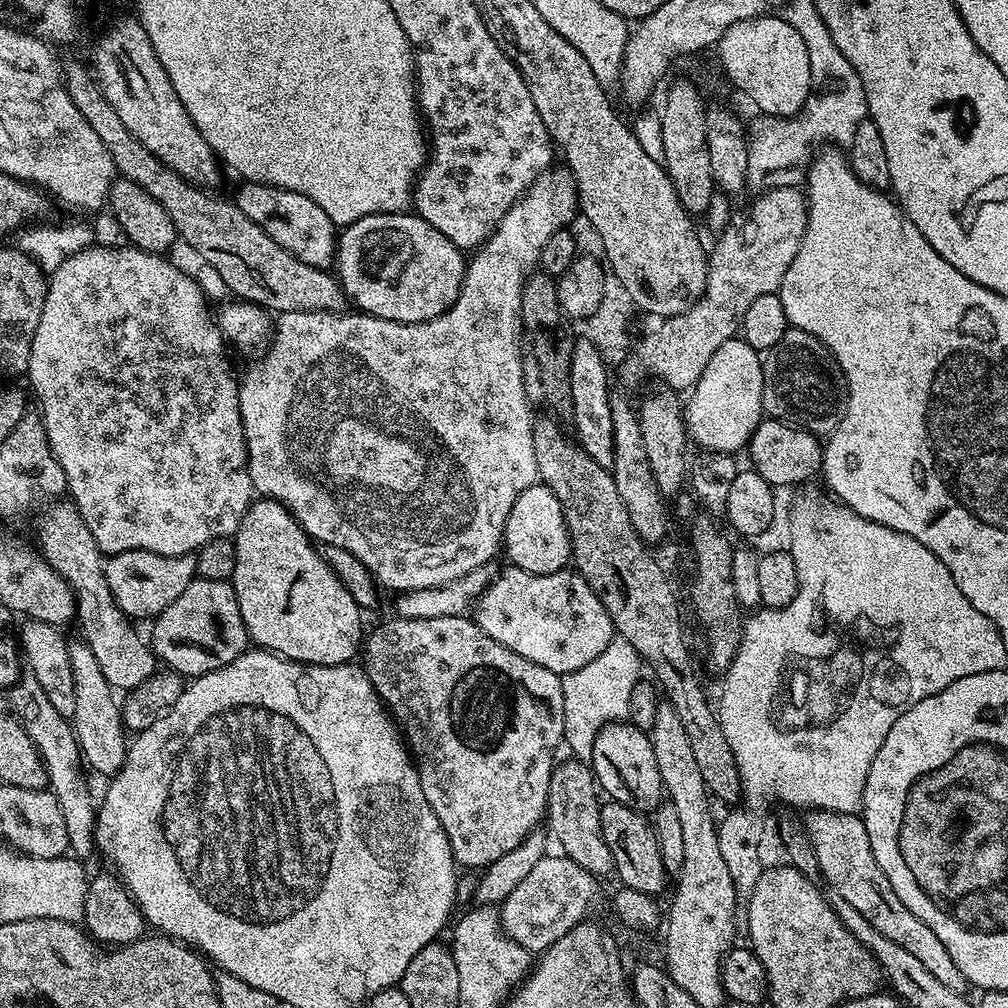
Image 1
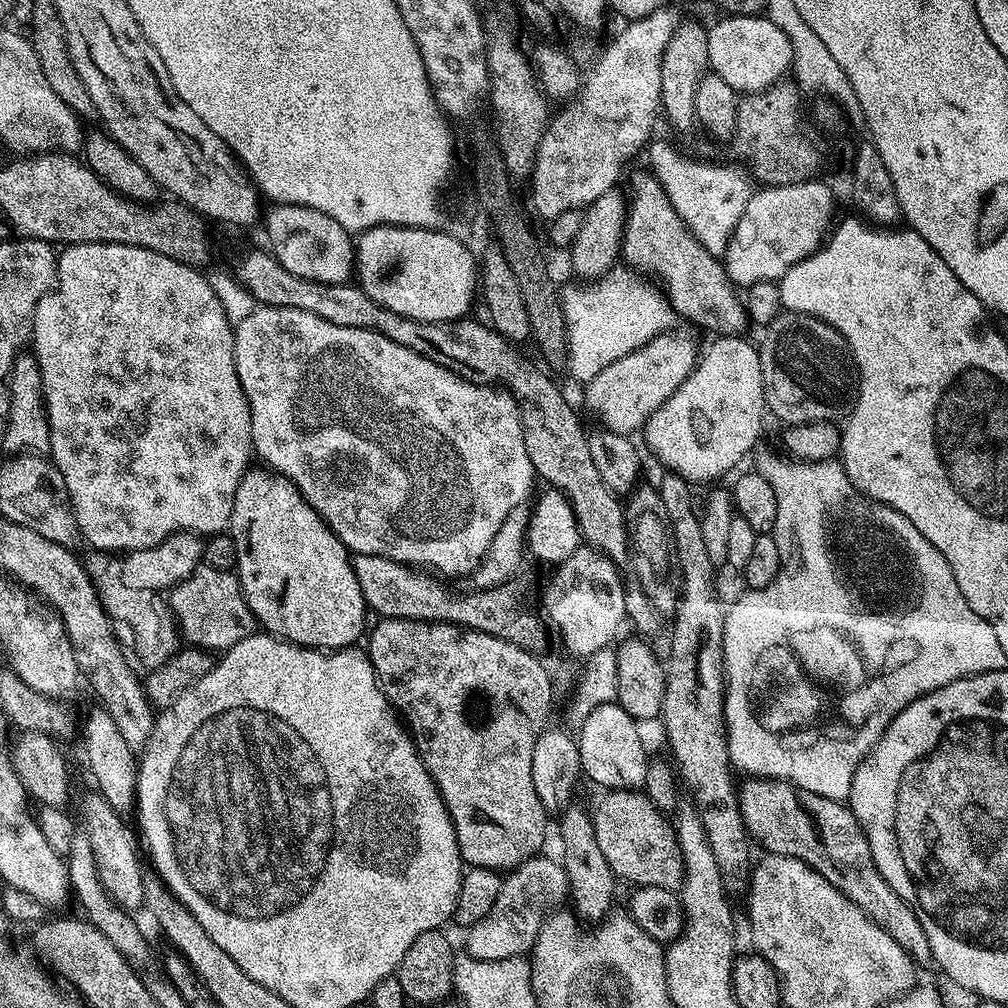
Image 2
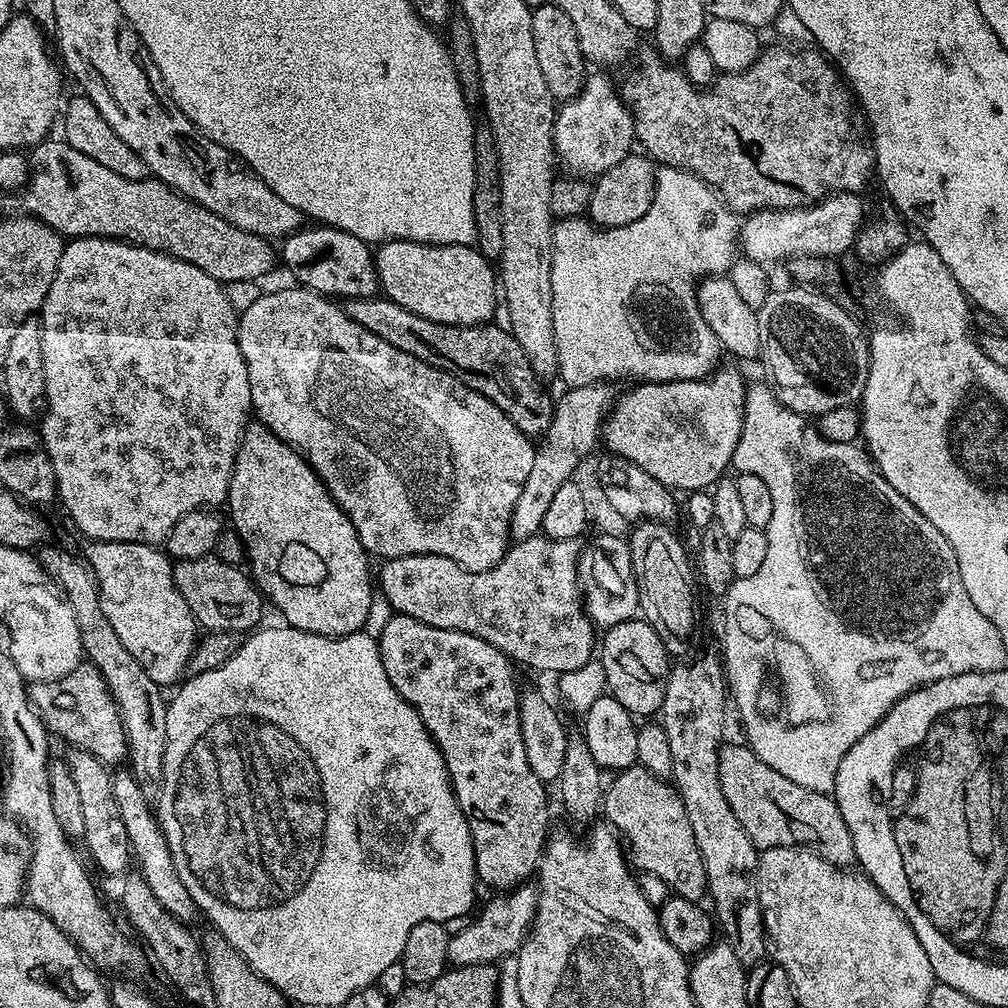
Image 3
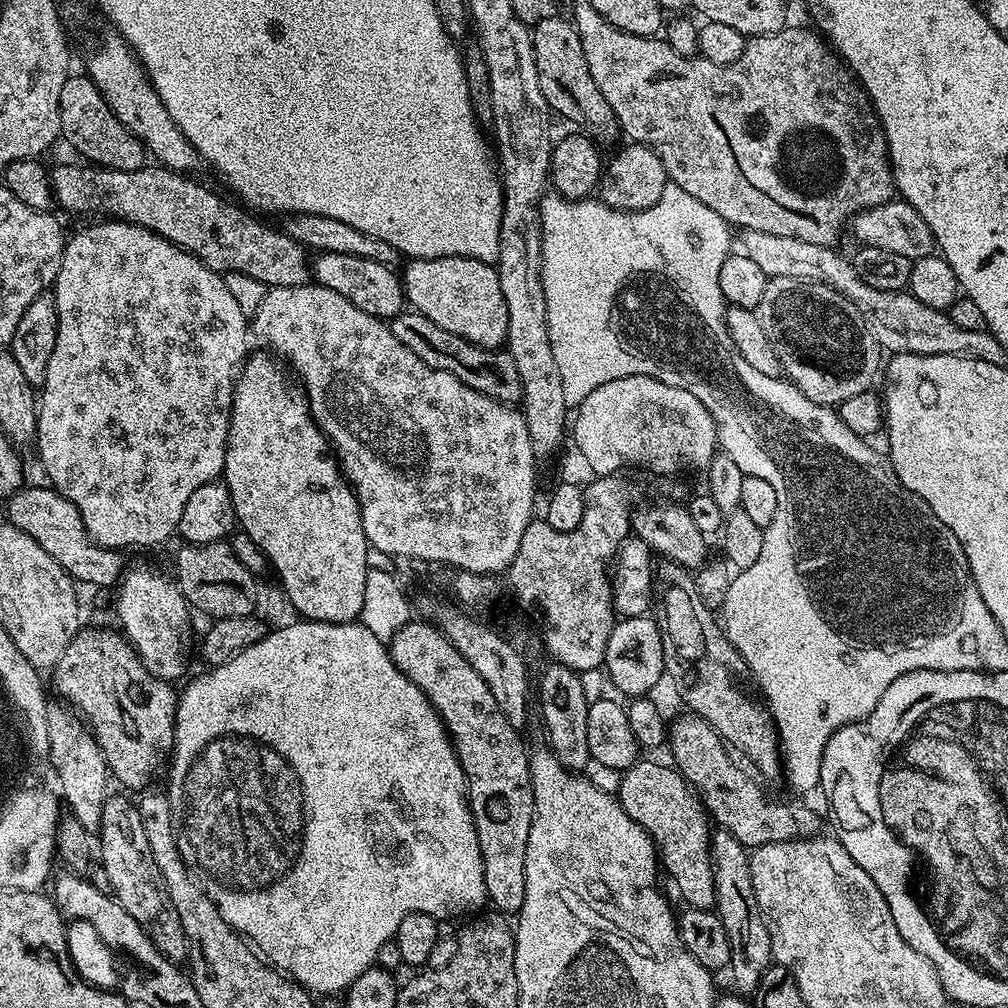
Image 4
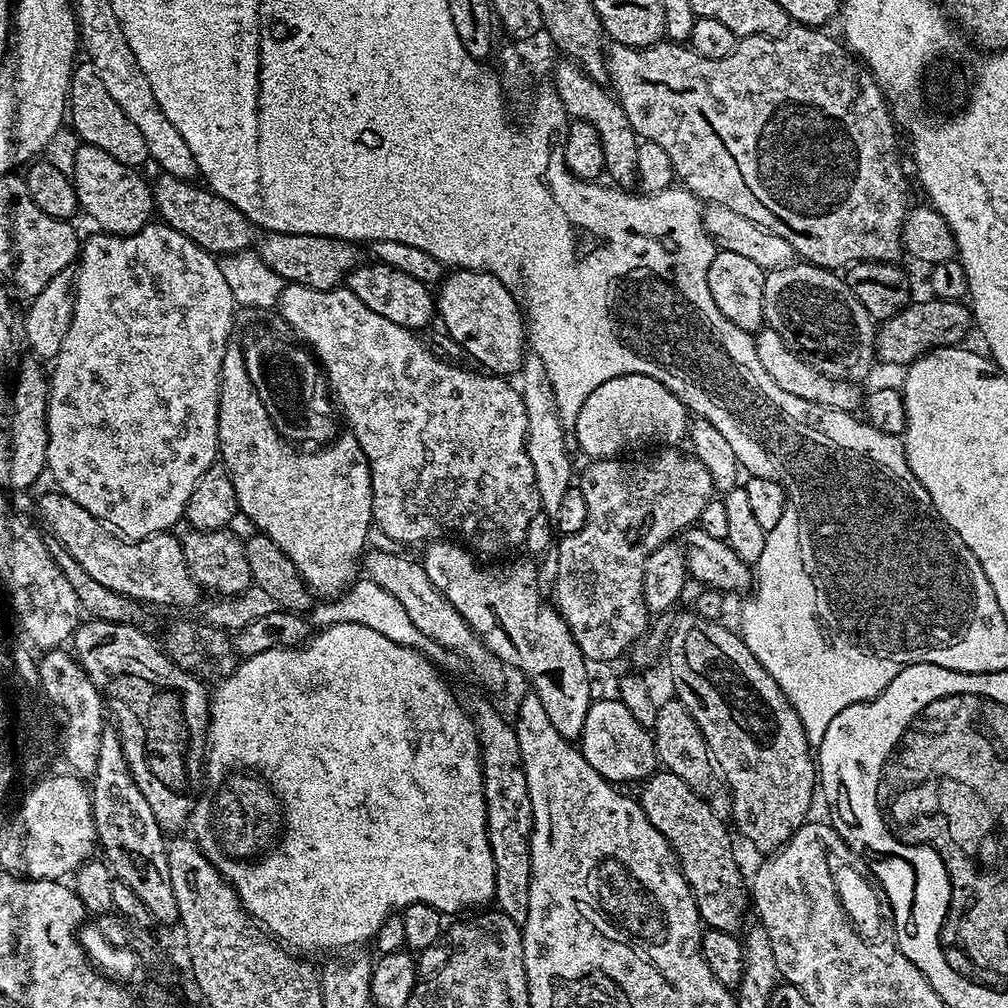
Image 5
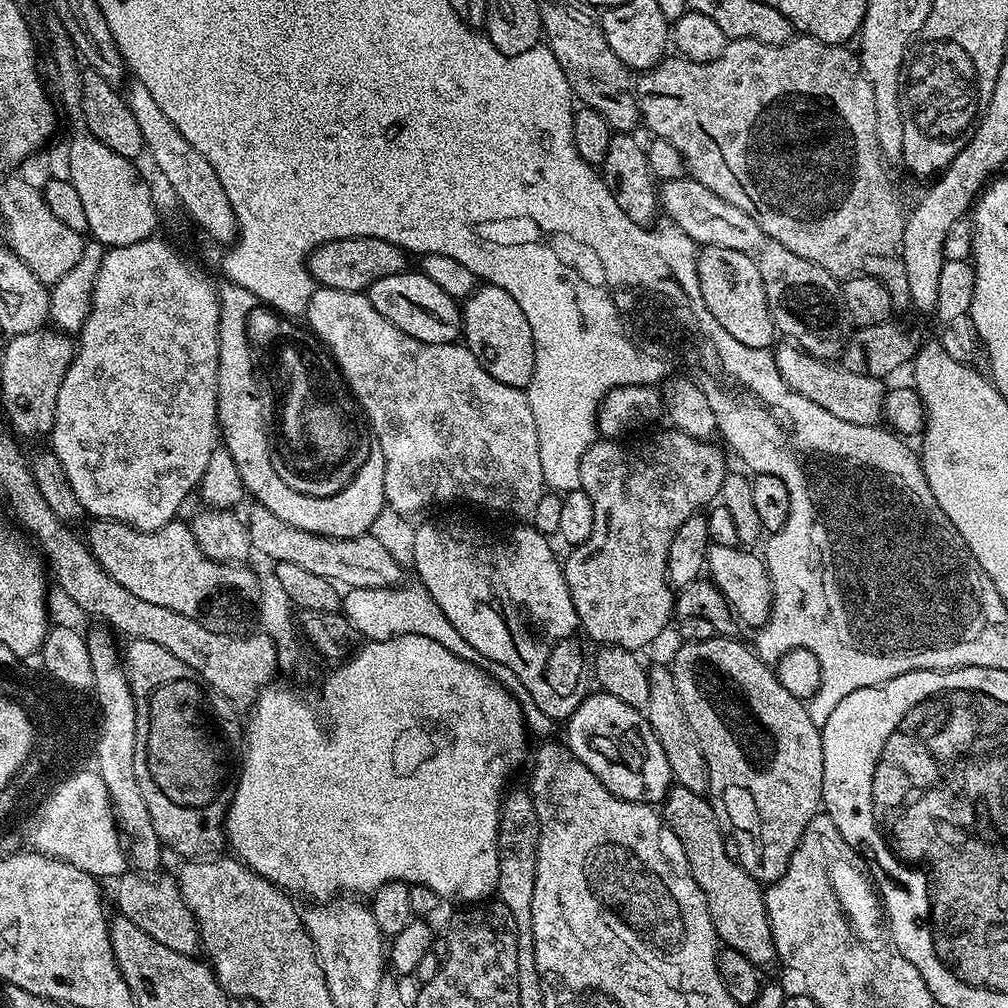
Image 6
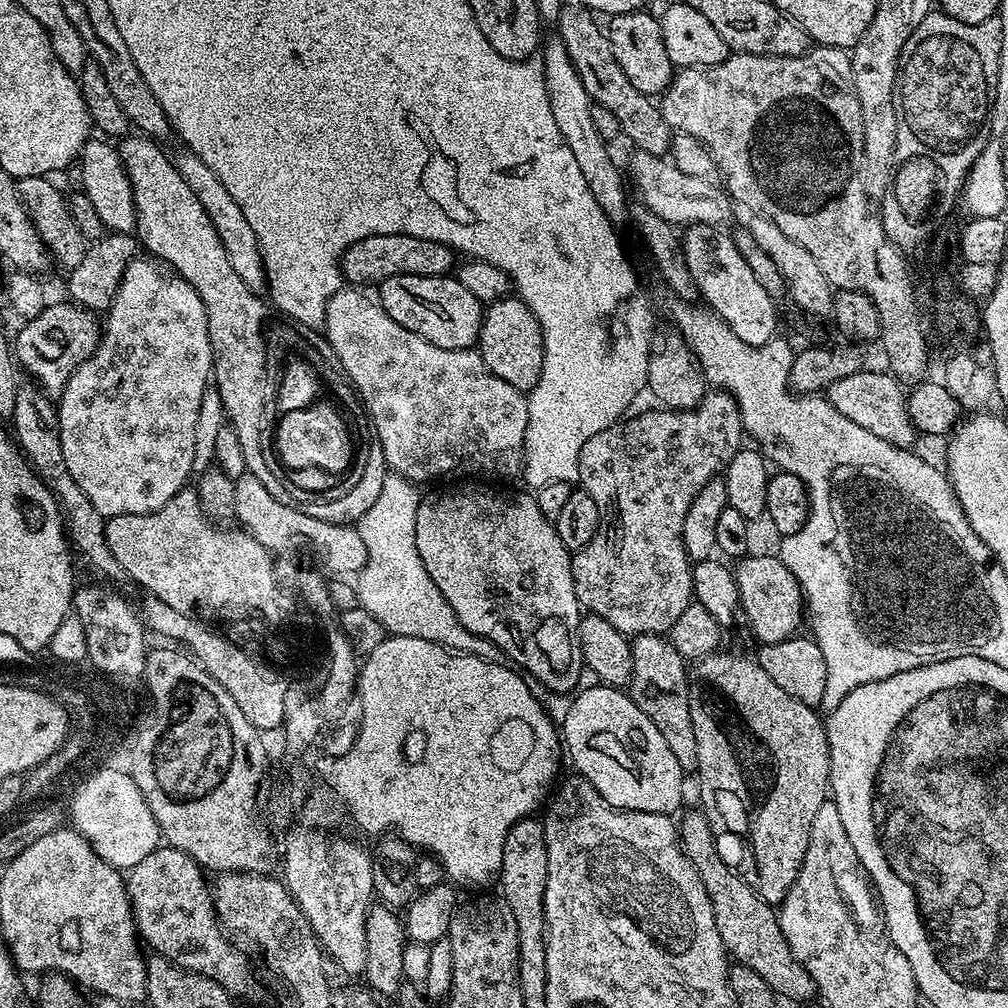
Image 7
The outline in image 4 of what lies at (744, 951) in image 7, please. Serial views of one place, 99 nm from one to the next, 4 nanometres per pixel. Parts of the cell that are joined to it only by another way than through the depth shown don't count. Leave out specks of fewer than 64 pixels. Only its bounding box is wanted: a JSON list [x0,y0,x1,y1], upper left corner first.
[618,759,716,909]

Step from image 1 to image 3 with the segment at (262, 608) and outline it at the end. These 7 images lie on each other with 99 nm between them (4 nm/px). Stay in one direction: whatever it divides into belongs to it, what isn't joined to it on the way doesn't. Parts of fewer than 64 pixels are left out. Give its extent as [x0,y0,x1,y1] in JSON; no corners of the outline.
[226,422,374,636]

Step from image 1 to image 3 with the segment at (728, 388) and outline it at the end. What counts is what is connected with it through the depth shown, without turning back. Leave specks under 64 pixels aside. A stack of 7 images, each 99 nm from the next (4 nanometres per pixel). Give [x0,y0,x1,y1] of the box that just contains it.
[602,367,747,491]

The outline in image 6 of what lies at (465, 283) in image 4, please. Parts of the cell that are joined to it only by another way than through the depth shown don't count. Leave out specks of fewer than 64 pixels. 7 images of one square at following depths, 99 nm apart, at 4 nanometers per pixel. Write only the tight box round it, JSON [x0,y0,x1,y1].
[462,284,534,389]

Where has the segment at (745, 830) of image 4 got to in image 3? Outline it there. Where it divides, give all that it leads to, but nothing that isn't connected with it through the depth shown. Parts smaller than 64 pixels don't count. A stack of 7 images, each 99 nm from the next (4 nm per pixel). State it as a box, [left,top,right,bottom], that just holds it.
[718,743,856,869]

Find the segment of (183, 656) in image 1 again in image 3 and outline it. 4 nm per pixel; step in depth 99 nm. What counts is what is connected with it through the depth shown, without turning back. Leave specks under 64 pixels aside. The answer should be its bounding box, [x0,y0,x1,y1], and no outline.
[173,554,262,634]

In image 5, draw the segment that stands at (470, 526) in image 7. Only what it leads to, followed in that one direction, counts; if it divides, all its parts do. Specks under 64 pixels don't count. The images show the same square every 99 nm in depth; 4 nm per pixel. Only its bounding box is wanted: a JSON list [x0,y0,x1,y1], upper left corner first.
[422,538,594,742]

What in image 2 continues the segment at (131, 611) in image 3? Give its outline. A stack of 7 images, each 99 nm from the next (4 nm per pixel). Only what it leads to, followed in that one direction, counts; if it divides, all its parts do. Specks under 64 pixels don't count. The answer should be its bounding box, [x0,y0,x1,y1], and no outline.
[84,550,180,670]

